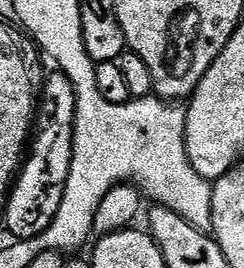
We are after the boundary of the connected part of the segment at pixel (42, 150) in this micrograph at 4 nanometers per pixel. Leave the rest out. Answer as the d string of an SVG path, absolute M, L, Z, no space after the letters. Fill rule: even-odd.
M53 71L43 87L42 95L41 92L39 95L35 134L29 147L29 152L31 151L29 161L27 157L16 180L20 187L55 187L53 193L47 197L49 201L43 203L53 203L53 207L57 209L62 205L64 186L69 177L70 161L73 158L76 110L77 96L74 93L74 85L65 73Z

